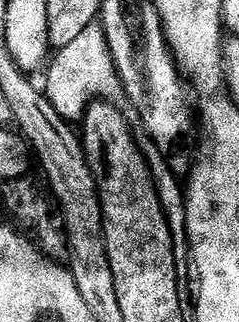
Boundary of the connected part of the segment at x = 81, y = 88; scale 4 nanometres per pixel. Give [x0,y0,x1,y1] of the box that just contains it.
[47,23,121,123]

